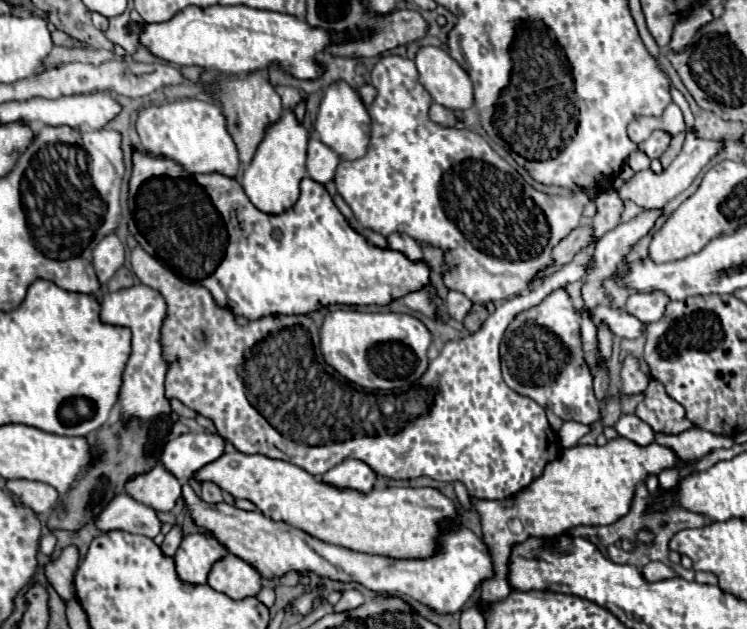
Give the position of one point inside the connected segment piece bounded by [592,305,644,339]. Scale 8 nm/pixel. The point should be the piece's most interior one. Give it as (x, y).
(623, 324)

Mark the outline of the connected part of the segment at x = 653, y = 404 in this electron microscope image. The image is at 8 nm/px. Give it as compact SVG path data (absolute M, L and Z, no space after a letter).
M652 377L644 401L636 407L636 415L654 431L666 435L680 435L694 427L694 423L688 421L684 407L664 391L664 385L658 379Z

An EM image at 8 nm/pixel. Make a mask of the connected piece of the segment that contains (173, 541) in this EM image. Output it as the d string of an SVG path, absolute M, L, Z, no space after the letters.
M172 527L172 529L170 529L170 533L164 537L164 541L162 541L162 545L160 545L162 553L164 553L164 555L168 555L168 557L172 557L172 555L176 553L176 549L178 549L180 541L182 541L180 527Z

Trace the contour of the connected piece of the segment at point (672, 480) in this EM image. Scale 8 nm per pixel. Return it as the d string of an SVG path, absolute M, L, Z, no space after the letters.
M666 469L658 475L659 487L662 491L671 491L678 486L679 470Z

